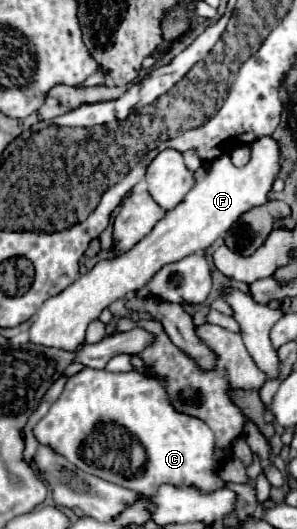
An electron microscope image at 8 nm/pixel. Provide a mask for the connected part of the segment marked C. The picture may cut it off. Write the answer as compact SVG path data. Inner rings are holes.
M84 367L80 373L72 375L66 381L62 395L52 403L48 413L34 425L32 433L42 445L50 445L56 453L64 455L82 471L116 483L120 487L132 489L136 493L154 495L156 489L164 483L172 483L178 487L194 485L200 491L214 491L218 487L224 487L224 481L218 477L214 469L214 433L210 431L210 427L200 419L174 411L174 407L168 403L162 383L138 371L110 373ZM130 433L134 433L134 437L140 441L146 453L146 463L140 469L132 469L130 465L130 443L134 439Z

